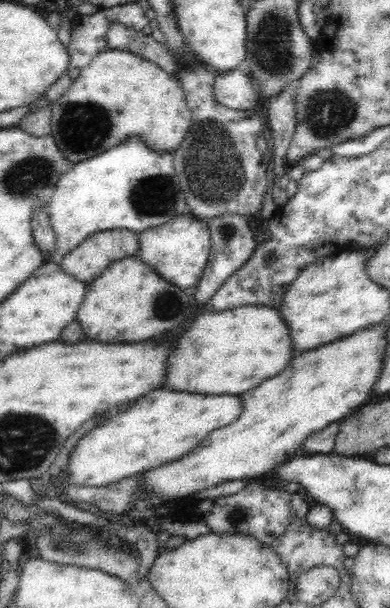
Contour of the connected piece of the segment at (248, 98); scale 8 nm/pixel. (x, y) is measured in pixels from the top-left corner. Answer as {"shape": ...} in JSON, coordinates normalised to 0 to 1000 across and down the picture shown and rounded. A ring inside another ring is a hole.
{"shape":[[[618,112],[577,117],[556,123],[546,135],[551,166],[597,181],[651,179],[664,168],[659,153],[644,120]]]}

